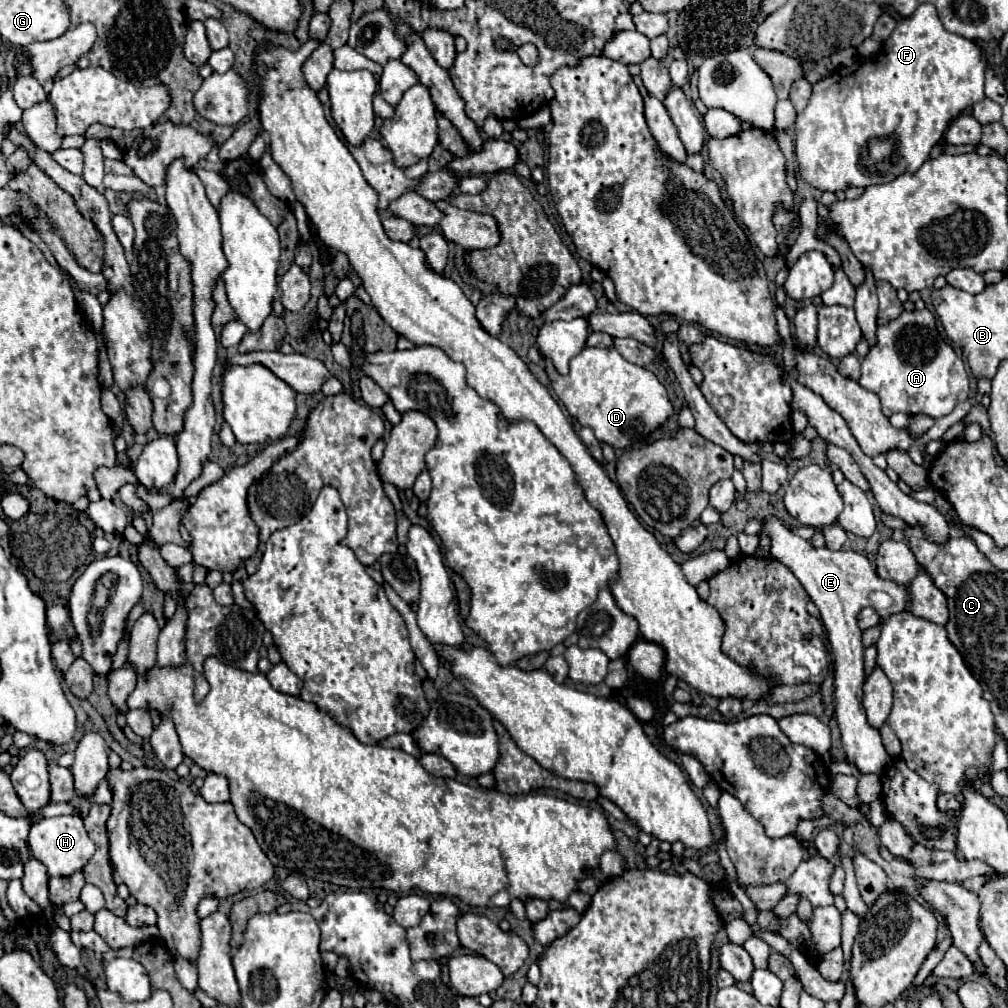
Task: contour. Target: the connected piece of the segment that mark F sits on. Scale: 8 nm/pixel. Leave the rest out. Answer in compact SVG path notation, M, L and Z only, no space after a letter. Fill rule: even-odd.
M922 4L922 6L918 6L918 10L916 10L910 18L904 18L904 20L894 28L894 32L888 36L888 40L882 42L880 52L876 52L874 56L868 56L868 58L858 58L858 60L854 62L854 66L850 66L850 68L838 68L838 70L834 70L832 74L828 74L826 78L818 80L818 82L812 86L812 96L810 96L806 108L804 108L802 112L798 112L798 118L796 118L796 124L794 124L794 126L796 126L796 142L794 142L794 144L796 144L796 162L798 162L798 172L800 172L800 176L802 176L808 184L812 184L814 188L818 188L818 190L822 190L822 192L824 192L824 190L828 190L828 192L838 192L838 190L846 190L846 188L850 188L850 186L862 186L862 188L866 188L866 186L872 186L872 184L886 184L886 182L892 182L894 178L898 178L898 176L902 176L902 174L914 174L914 172L922 166L922 162L928 160L932 146L938 144L938 142L944 138L944 132L946 132L948 124L950 124L954 118L958 118L966 108L970 108L972 104L976 104L976 102L980 102L980 100L984 98L984 76L986 76L986 60L984 60L984 54L982 54L980 46L978 46L974 40L968 40L968 38L964 38L964 36L958 36L958 34L948 32L948 30L942 26L942 22L940 22L940 18L938 18L938 14L936 14L936 8L934 8L932 4ZM884 136L890 136L890 138L894 138L894 140L898 142L898 154L900 154L900 158L894 162L894 166L890 168L890 172L888 172L886 176L870 176L864 168L858 166L862 148L864 148L864 144L866 144L870 138L884 138Z

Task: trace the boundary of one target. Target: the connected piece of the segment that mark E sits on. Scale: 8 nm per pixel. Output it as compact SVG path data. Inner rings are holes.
M766 516L762 520L760 536L770 538L770 554L772 558L786 564L794 576L802 582L812 602L818 606L822 614L822 622L834 652L834 714L842 732L842 746L846 758L858 766L862 772L882 774L892 762L888 752L884 750L882 738L876 728L868 726L866 712L862 706L862 684L864 684L864 646L860 642L860 628L856 624L856 616L862 608L874 608L880 617L888 619L896 612L902 612L908 604L908 590L898 586L896 582L888 582L876 576L876 570L868 562L866 556L858 552L846 550L828 550L826 546L816 548L808 538L794 534L778 516ZM870 594L878 594L876 602Z

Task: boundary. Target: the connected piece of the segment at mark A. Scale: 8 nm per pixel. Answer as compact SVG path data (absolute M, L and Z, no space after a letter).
M930 310L904 312L900 314L900 318L892 320L888 326L880 326L876 336L878 336L876 346L872 346L866 358L862 360L862 378L858 380L858 384L880 396L882 412L886 416L892 416L894 412L906 412L908 416L924 412L932 418L940 418L950 414L956 404L968 398L968 376L964 370L964 362L938 334L936 320Z

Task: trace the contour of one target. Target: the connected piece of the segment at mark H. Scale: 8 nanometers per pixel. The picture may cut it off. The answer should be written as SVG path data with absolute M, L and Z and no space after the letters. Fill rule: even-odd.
M56 816L44 822L38 822L30 830L28 844L30 844L32 856L46 866L50 878L52 876L72 876L74 872L82 870L96 852L96 846L86 834L80 816Z

